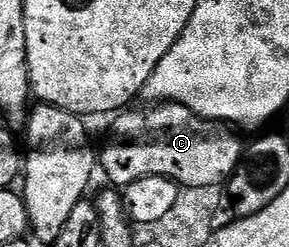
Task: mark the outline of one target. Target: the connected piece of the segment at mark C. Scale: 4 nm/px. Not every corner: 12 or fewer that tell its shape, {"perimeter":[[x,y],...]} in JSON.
{"perimeter":[[163,102],[116,115],[99,154],[112,185],[228,183],[243,145]]}

